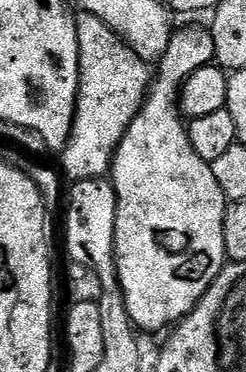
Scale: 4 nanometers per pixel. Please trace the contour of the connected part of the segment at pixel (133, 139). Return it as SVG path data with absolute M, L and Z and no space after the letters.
M177 27L155 69L144 104L130 122L112 158L110 183L116 191L116 277L120 279L120 289L124 292L126 310L133 325L140 330L145 328L148 332L156 332L159 328L167 329L179 324L192 313L226 263L224 215L229 200L214 178L211 163L194 154L194 146L190 146L188 130L178 107L184 79L213 60L212 33L207 27Z

